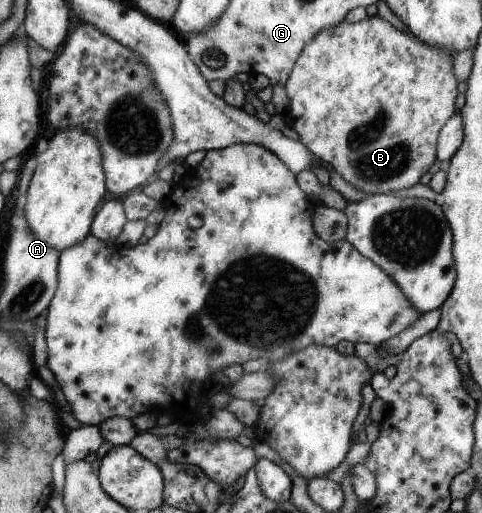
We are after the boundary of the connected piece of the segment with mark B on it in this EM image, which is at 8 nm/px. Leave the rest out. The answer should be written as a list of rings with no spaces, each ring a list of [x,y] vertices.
[[[366,17],[357,23],[348,24],[344,20],[333,27],[318,31],[314,35],[313,42],[305,46],[300,58],[294,63],[293,70],[290,71],[288,82],[284,85],[286,96],[288,97],[288,115],[292,117],[292,129],[298,134],[299,141],[305,149],[313,156],[328,163],[340,178],[355,191],[368,194],[401,194],[402,191],[414,186],[419,181],[420,175],[427,172],[428,167],[434,161],[434,147],[437,147],[436,135],[454,115],[454,99],[456,99],[456,79],[452,75],[452,59],[456,53],[452,53],[441,46],[434,46],[421,39],[417,39],[413,34],[408,35],[404,31],[394,29],[390,23],[382,21],[380,17]]]

